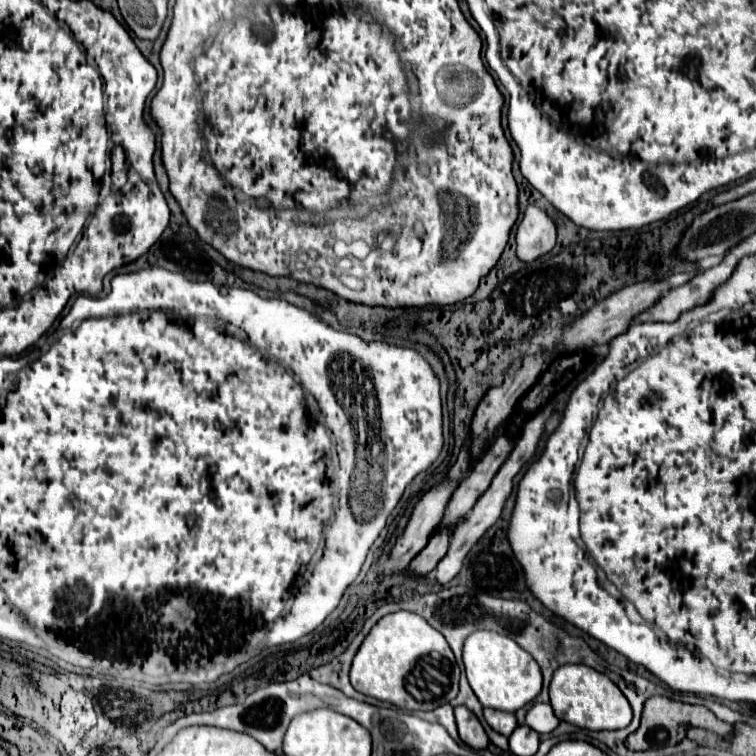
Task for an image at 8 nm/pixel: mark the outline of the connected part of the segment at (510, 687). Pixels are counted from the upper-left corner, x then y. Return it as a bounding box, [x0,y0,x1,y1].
[464,630,542,712]

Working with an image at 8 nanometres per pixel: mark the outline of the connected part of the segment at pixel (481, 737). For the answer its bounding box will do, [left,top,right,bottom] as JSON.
[454,706,488,748]

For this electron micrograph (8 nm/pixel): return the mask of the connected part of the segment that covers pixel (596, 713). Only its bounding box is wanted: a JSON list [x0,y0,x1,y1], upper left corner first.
[550,664,632,730]

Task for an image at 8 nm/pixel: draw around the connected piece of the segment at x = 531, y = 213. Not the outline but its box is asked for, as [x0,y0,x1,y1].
[516,206,556,262]

